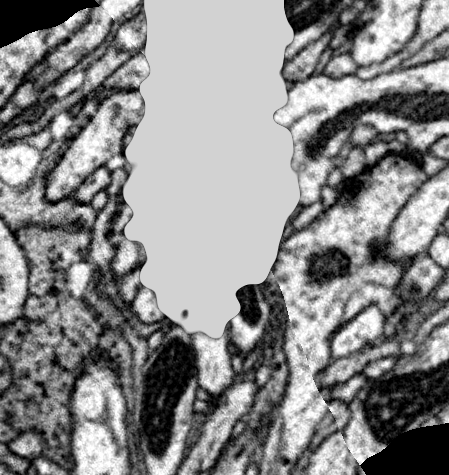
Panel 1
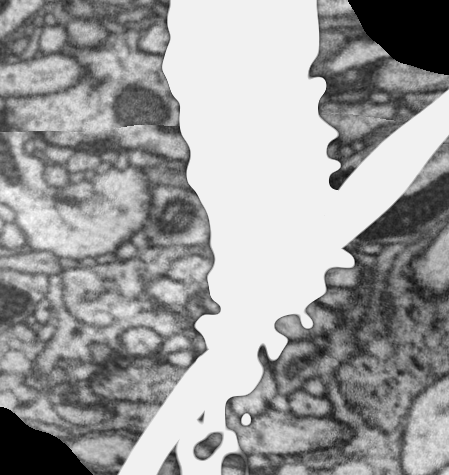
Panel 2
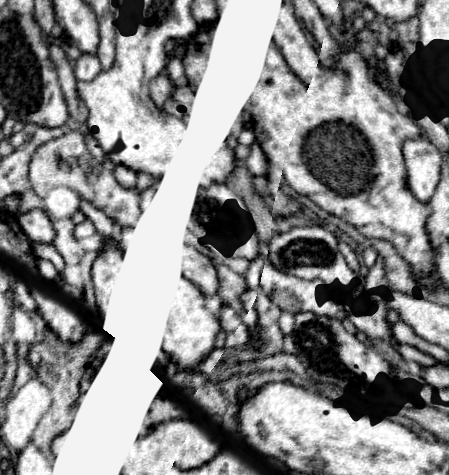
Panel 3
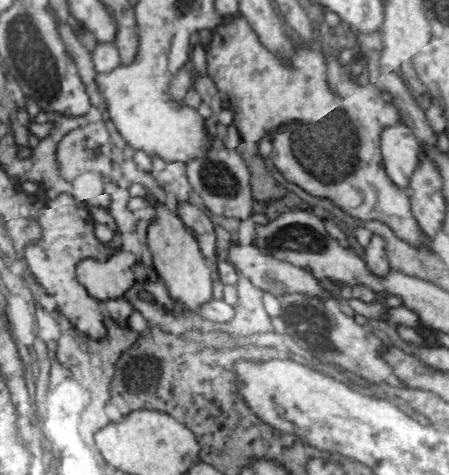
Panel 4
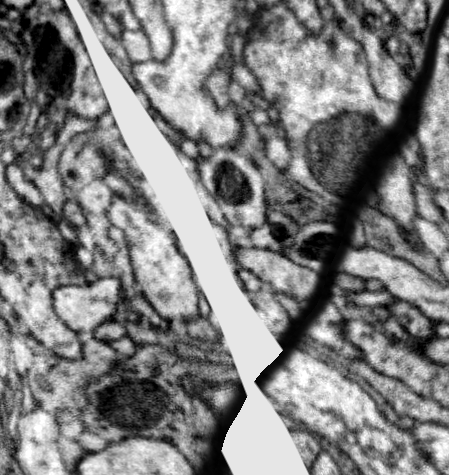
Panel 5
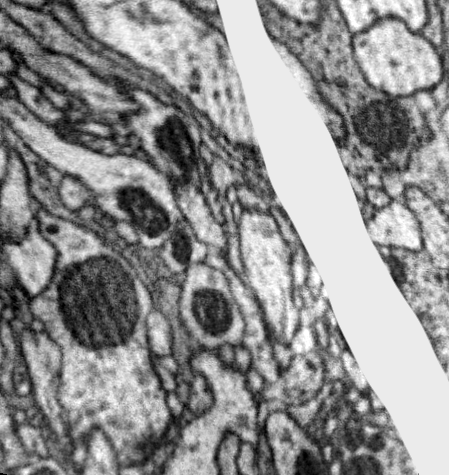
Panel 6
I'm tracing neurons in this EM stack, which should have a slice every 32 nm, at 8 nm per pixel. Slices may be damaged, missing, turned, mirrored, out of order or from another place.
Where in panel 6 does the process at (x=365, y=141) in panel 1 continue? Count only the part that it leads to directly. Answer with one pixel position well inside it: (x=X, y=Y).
(x=200, y=396)

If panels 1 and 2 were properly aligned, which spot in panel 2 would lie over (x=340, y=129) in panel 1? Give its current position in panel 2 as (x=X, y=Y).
(x=65, y=194)

